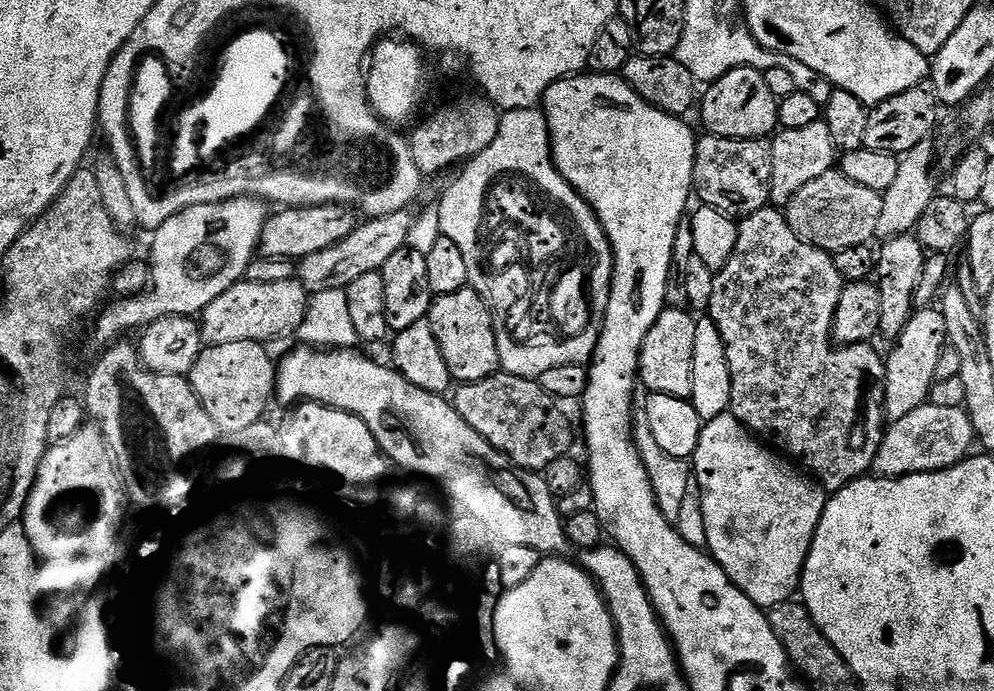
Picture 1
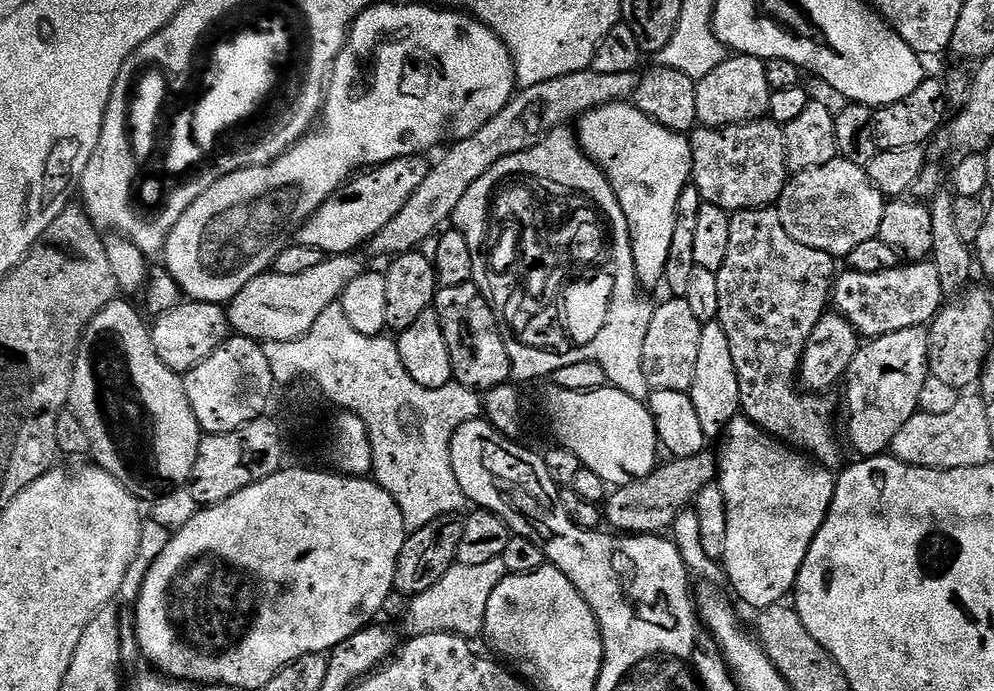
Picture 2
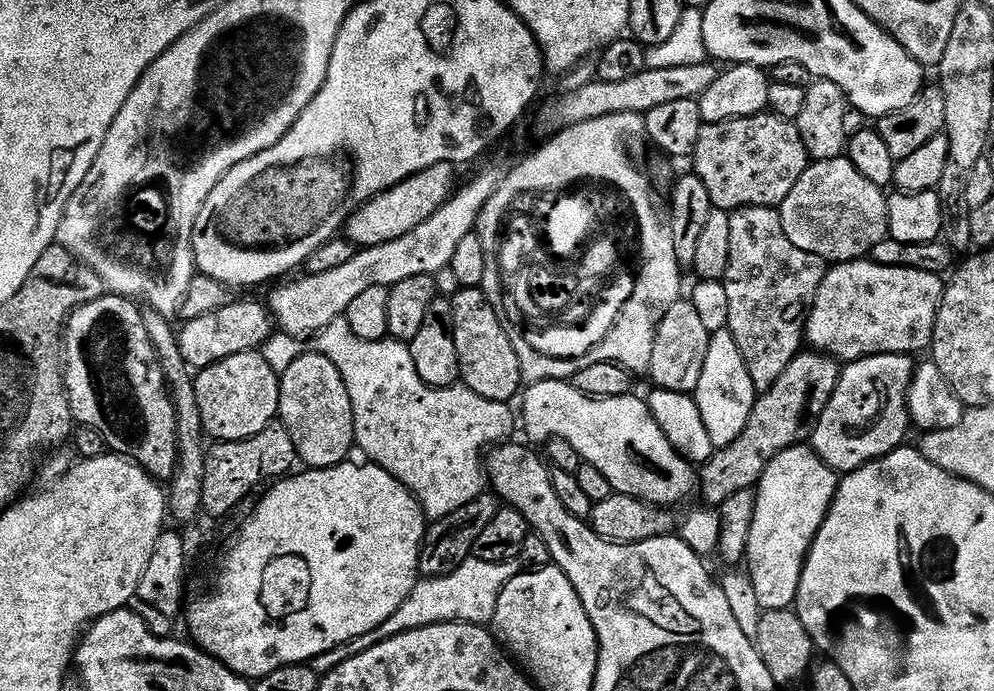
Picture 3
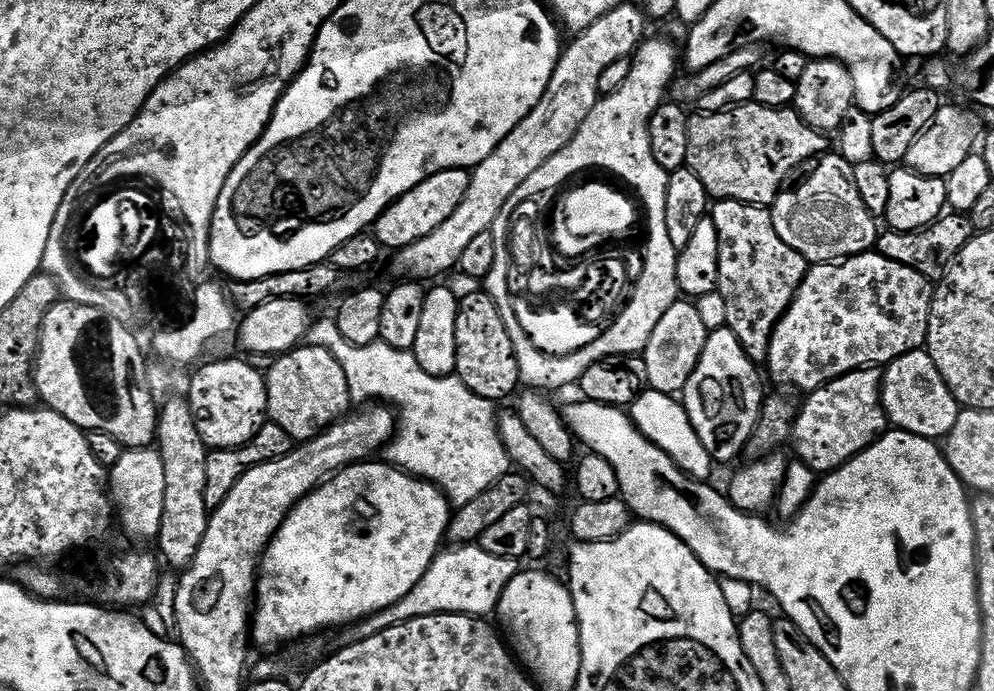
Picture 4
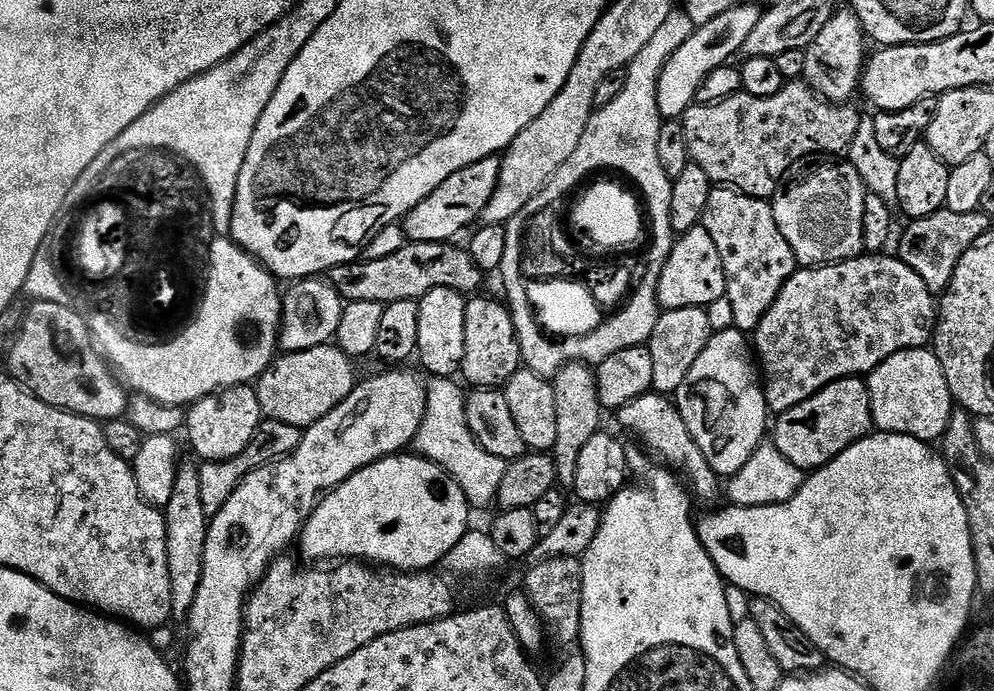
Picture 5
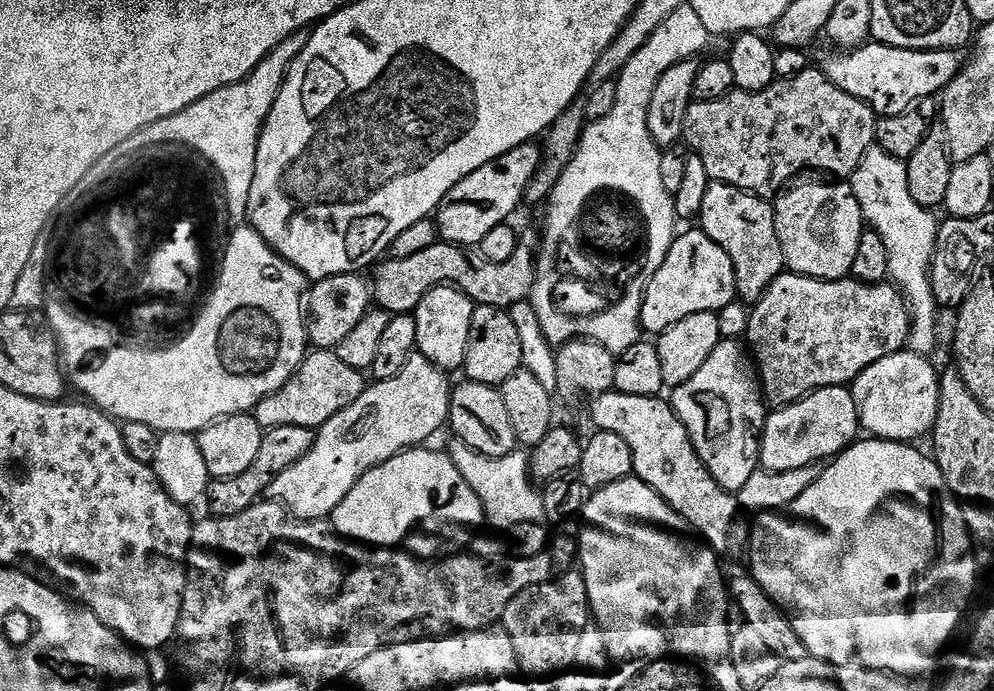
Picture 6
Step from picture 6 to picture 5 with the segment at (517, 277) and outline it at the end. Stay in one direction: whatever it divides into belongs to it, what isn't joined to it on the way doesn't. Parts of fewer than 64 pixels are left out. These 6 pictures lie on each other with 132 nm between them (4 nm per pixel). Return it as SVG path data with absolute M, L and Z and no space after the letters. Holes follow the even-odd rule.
M406 242L398 254L390 254L387 258L377 260L365 259L363 262L354 264L343 264L332 269L330 273L330 283L343 300L365 300L366 302L378 302L385 306L403 300L415 300L417 302L430 290L439 288L449 288L461 294L476 294L480 288L480 283L486 280L485 273L474 262L472 255L468 253L467 247L460 246L452 242L439 244L438 242L418 242L417 244Z

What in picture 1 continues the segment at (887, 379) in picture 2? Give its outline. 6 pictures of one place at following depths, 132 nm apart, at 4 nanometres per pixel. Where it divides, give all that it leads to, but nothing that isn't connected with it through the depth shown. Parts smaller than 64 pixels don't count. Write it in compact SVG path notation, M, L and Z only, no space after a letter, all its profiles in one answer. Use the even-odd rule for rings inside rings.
M924 306L913 311L910 322L891 345L892 353L886 356L888 381L884 391L884 411L889 421L906 418L906 414L929 403L932 387L937 382L938 358L942 358L947 344L946 318L940 313L939 307Z

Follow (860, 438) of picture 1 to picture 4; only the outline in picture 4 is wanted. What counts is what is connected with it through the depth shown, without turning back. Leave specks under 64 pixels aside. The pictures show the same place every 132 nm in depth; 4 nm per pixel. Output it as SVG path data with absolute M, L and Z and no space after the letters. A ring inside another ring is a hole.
M717 200L711 205L710 219L720 239L718 290L722 298L726 298L726 326L736 335L750 359L767 361L774 330L806 278L810 261L798 254L794 246L786 246L786 242L778 238L767 207L737 200Z

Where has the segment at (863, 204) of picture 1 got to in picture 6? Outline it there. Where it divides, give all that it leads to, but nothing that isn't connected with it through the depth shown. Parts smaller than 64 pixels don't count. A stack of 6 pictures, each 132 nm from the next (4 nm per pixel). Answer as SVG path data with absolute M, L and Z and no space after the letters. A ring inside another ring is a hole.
M828 183L832 184L789 187L779 197L781 200L775 201L778 242L782 242L787 271L815 280L846 280L851 277L858 242L866 231L866 221L851 183Z

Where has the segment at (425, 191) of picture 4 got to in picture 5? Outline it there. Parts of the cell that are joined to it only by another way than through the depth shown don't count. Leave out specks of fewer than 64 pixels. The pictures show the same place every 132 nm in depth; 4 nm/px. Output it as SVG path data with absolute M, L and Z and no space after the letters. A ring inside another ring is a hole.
M491 156L482 162L474 162L474 166L466 166L466 170L458 170L458 174L450 174L450 178L446 178L446 182L442 182L442 186L438 186L434 194L422 198L422 202L418 202L418 206L414 206L414 210L410 210L404 217L402 227L405 237L414 244L442 244L455 241L459 232L467 233L483 217L486 206L498 186L500 162L500 156Z

